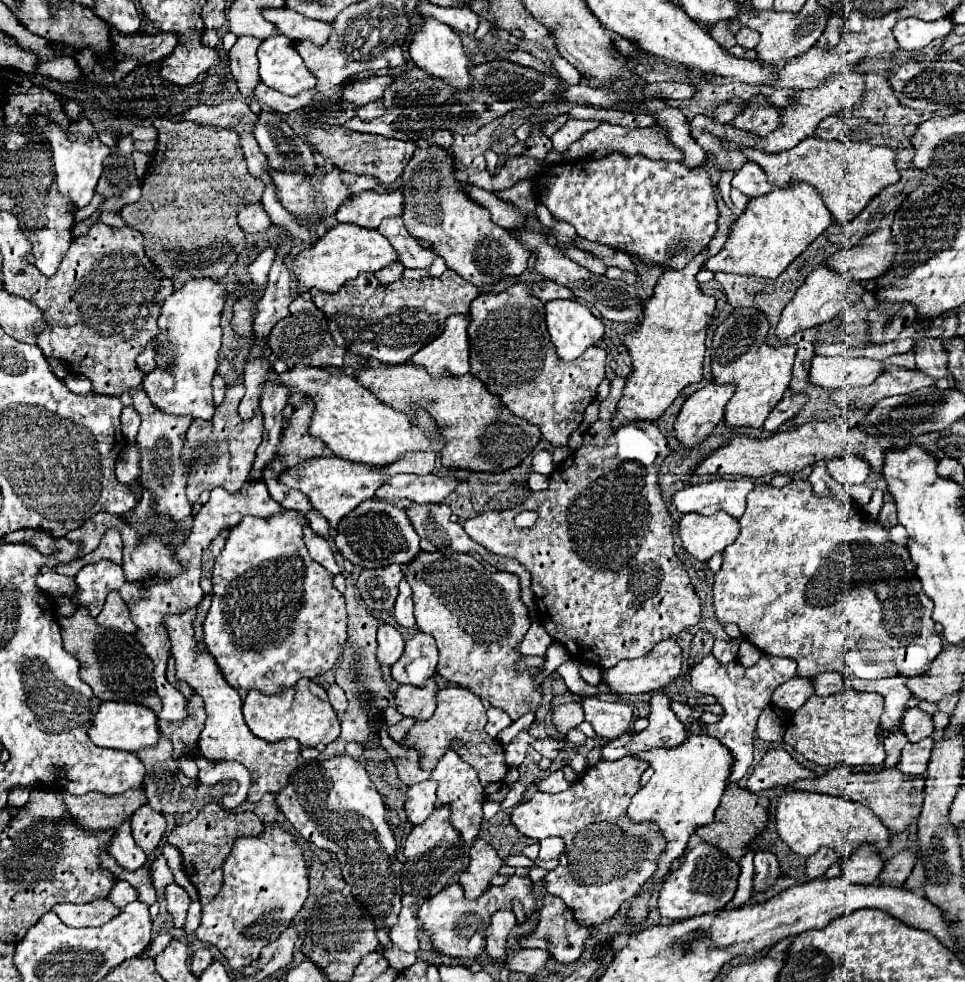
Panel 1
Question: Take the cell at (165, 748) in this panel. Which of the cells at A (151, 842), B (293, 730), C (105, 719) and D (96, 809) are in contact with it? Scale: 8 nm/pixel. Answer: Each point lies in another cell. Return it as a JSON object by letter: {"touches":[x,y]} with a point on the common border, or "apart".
{"A":{"touches":[156,810]},"B":"apart","C":{"touches":[149,746]},"D":{"touches":[146,794]}}

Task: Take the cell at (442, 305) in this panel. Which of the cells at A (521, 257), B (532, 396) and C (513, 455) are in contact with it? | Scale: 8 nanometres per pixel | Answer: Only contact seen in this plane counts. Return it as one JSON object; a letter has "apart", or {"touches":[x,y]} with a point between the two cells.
{"A":{"touches":[465,279]},"B":{"touches":[470,304]},"C":{"touches":[393,364]}}

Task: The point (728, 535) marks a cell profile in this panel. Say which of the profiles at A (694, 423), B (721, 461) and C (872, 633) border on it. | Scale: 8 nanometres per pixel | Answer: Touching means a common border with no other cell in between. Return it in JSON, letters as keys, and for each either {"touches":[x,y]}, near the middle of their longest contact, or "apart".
{"A":"apart","B":"apart","C":{"touches":[736,537]}}

